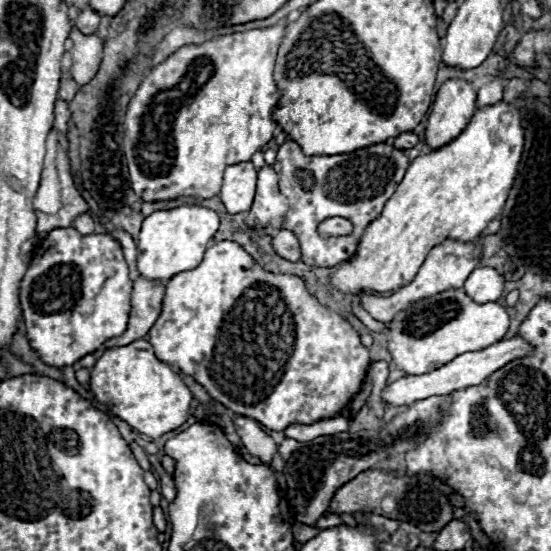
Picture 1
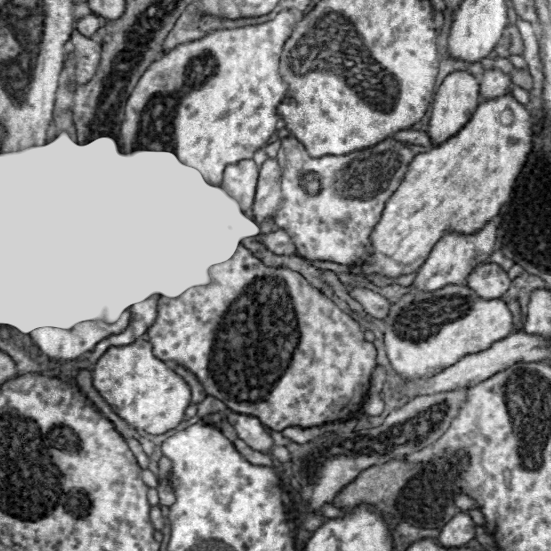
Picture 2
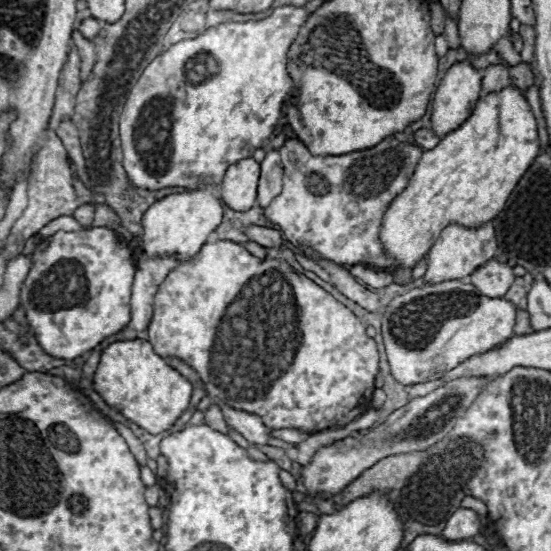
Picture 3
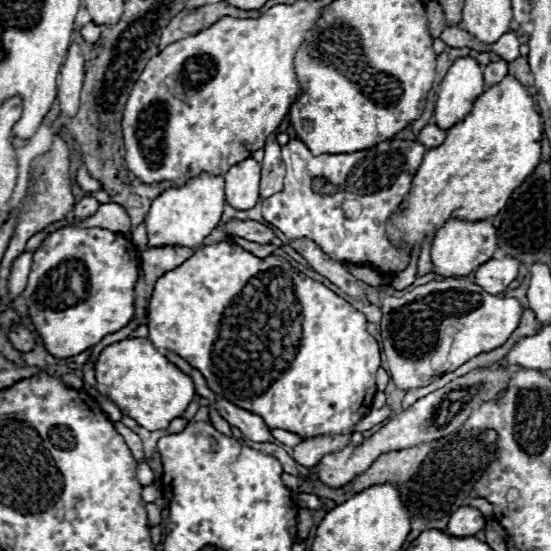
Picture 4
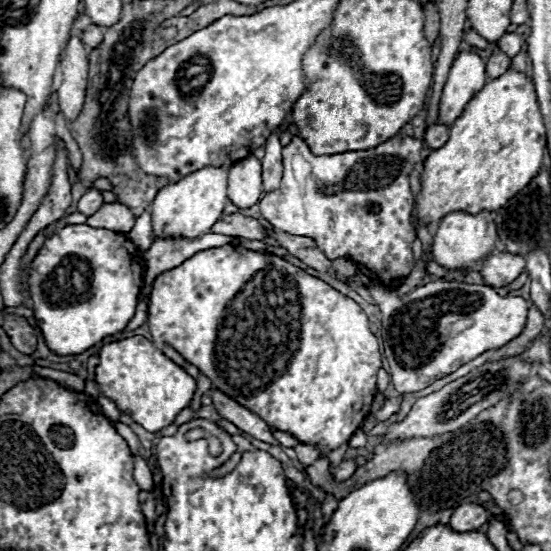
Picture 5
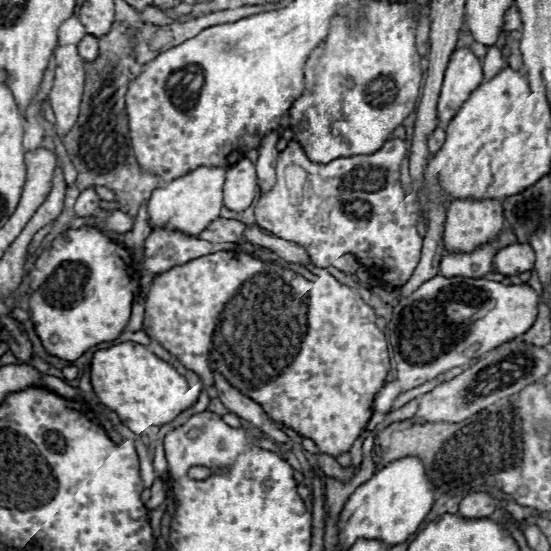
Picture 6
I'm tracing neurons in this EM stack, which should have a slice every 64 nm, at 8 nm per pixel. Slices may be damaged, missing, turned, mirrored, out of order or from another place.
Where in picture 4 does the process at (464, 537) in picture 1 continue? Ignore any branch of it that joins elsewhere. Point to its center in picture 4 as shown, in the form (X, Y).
(466, 522)

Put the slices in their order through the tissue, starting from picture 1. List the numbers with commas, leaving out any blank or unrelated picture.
1, 2, 3, 4, 5, 6

